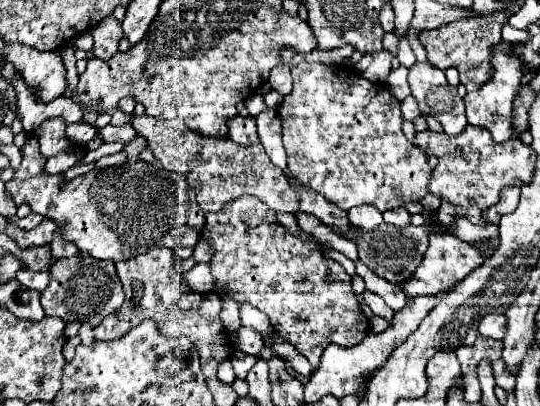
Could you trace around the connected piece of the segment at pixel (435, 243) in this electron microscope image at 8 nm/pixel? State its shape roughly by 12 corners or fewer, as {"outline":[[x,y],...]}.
{"outline":[[431,232],[420,270],[400,288],[436,296],[462,282],[494,254],[456,236]]}

